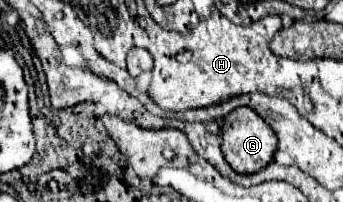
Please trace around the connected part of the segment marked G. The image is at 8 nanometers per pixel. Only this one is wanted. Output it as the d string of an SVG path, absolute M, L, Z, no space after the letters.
M236 108L224 118L222 152L224 152L224 158L232 166L234 172L238 172L238 174L256 174L256 172L264 170L274 160L276 148L278 148L276 132L254 110Z

